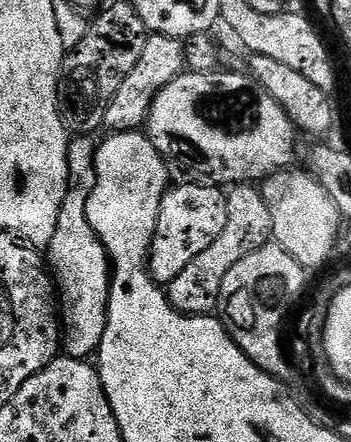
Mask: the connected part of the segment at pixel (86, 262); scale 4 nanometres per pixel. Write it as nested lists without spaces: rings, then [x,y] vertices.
[[[76,134],[69,139],[68,142],[68,193],[64,199],[62,210],[58,214],[58,230],[54,230],[54,238],[50,238],[46,249],[46,260],[50,265],[50,271],[54,277],[54,283],[58,293],[58,307],[62,317],[62,348],[71,359],[88,360],[95,357],[100,350],[102,342],[102,334],[106,334],[106,322],[108,321],[108,299],[110,298],[110,286],[112,285],[112,261],[107,250],[104,248],[103,242],[98,238],[96,231],[90,226],[90,218],[88,217],[88,199],[92,196],[92,191],[96,185],[96,150],[98,147],[97,141],[92,141],[93,137],[88,134]]]

